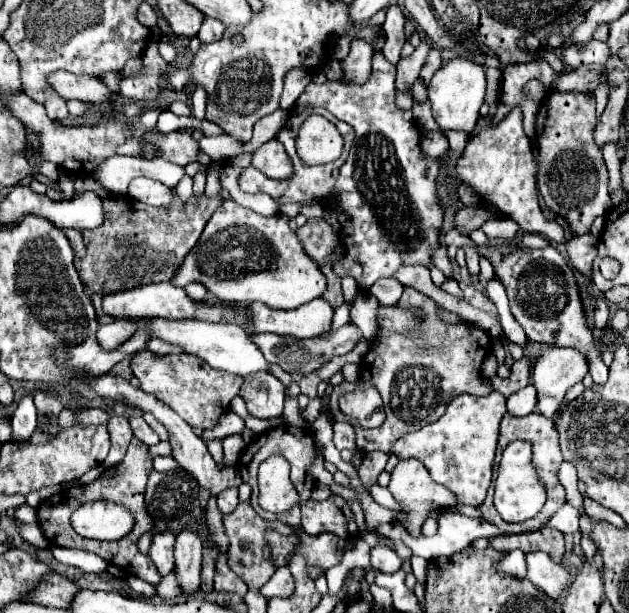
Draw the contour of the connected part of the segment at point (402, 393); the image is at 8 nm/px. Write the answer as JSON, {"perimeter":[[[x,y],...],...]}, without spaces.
{"perimeter":[[[406,287],[400,301],[396,303],[398,307],[402,309],[416,309],[424,315],[424,321],[420,321],[412,331],[408,333],[398,333],[398,331],[388,331],[388,329],[378,329],[378,345],[372,347],[366,357],[364,357],[364,371],[362,371],[362,379],[358,383],[340,383],[332,389],[332,393],[348,393],[352,389],[356,389],[358,385],[362,383],[370,383],[378,389],[378,393],[382,395],[382,401],[384,401],[384,411],[386,411],[386,419],[380,427],[376,429],[364,429],[364,427],[358,427],[356,421],[348,415],[344,415],[338,407],[338,395],[334,397],[332,395],[332,413],[334,413],[334,419],[336,421],[348,421],[354,425],[356,429],[356,445],[358,449],[366,451],[366,453],[372,453],[372,451],[390,451],[392,443],[396,439],[400,439],[402,435],[406,433],[412,433],[432,421],[436,421],[438,417],[442,417],[446,405],[462,395],[462,393],[468,393],[468,395],[488,395],[492,391],[492,385],[490,383],[484,383],[482,381],[482,375],[480,375],[480,365],[482,365],[482,359],[484,355],[488,353],[490,349],[490,337],[486,335],[484,329],[472,325],[472,323],[458,323],[458,325],[446,325],[438,319],[436,315],[436,303],[432,299],[428,299],[426,295],[418,293],[416,289],[412,287]]]}

